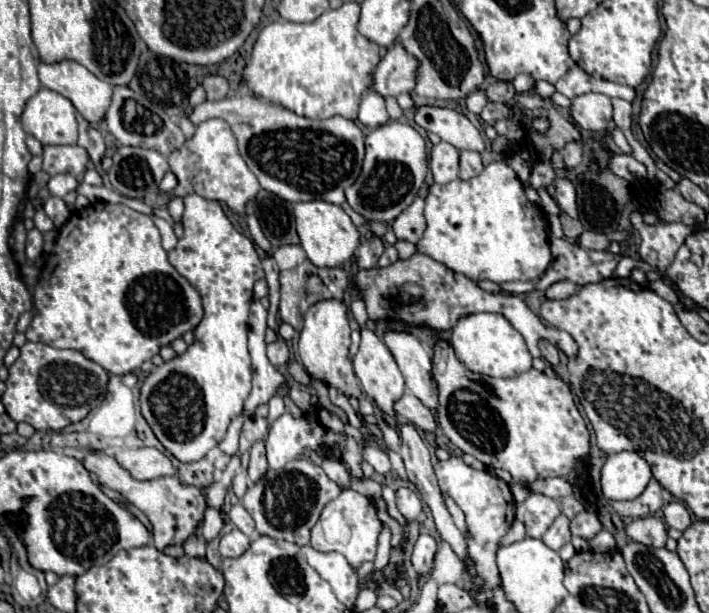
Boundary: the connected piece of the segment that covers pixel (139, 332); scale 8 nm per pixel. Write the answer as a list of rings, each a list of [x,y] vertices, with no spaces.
[[[94,202],[86,210],[74,210],[58,230],[56,246],[46,258],[34,288],[34,308],[34,320],[26,330],[30,342],[74,348],[116,376],[134,372],[156,356],[162,346],[192,332],[204,318],[200,294],[168,262],[168,252],[160,244],[160,232],[154,222],[124,204],[108,202]]]

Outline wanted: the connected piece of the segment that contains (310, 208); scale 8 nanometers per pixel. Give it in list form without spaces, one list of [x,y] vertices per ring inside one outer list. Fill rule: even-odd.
[[[324,200],[298,202],[294,204],[294,216],[296,216],[296,232],[300,236],[300,246],[304,248],[308,260],[316,268],[338,268],[354,256],[360,244],[360,232],[340,206]]]

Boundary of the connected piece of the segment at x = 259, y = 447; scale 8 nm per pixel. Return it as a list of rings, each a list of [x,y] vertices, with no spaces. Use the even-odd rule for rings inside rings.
[[[256,442],[252,448],[250,448],[250,462],[248,462],[248,476],[252,482],[264,478],[268,470],[268,464],[266,464],[266,450],[264,450],[264,442]]]

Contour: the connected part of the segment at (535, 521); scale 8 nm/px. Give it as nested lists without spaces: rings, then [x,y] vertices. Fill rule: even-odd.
[[[530,494],[524,502],[516,504],[516,520],[520,520],[526,526],[526,536],[532,536],[532,538],[542,538],[542,534],[550,528],[556,516],[560,516],[560,502],[542,494]]]

